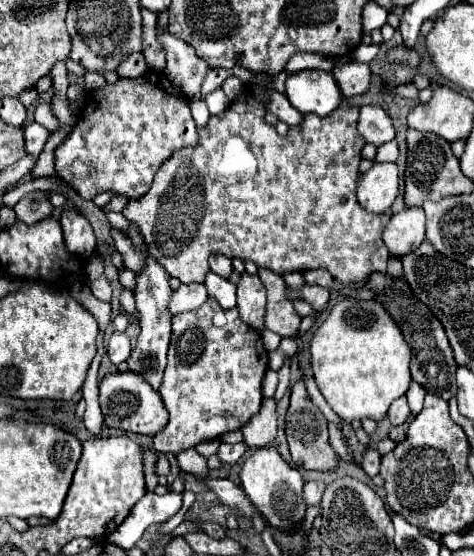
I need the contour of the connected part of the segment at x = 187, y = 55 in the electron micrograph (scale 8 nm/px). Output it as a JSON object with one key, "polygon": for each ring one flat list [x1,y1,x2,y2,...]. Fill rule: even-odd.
{"polygon":[[157,32,157,38,167,54,167,78,189,98,201,98,201,84,209,66,201,58,197,58,193,46,183,42,181,38,175,38,167,32]]}

